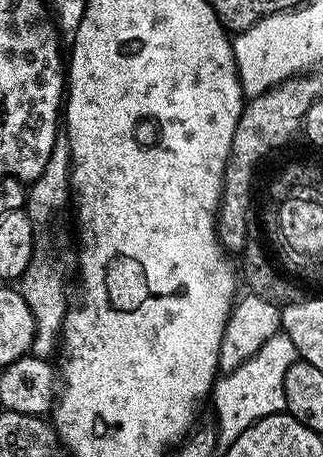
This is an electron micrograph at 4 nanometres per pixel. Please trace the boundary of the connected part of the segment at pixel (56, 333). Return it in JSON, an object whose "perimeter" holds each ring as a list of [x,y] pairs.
{"perimeter":[[[59,139],[53,147],[53,155],[49,155],[49,163],[45,163],[45,171],[36,181],[30,182],[27,190],[26,210],[35,228],[35,258],[31,266],[23,272],[17,288],[23,294],[25,303],[29,303],[29,311],[33,311],[35,320],[35,338],[31,344],[31,353],[44,359],[50,358],[58,350],[63,320],[69,308],[67,301],[67,285],[63,282],[63,273],[55,266],[55,241],[49,234],[54,231],[55,221],[63,208],[68,208],[72,200],[71,191],[71,152],[66,140]]]}

